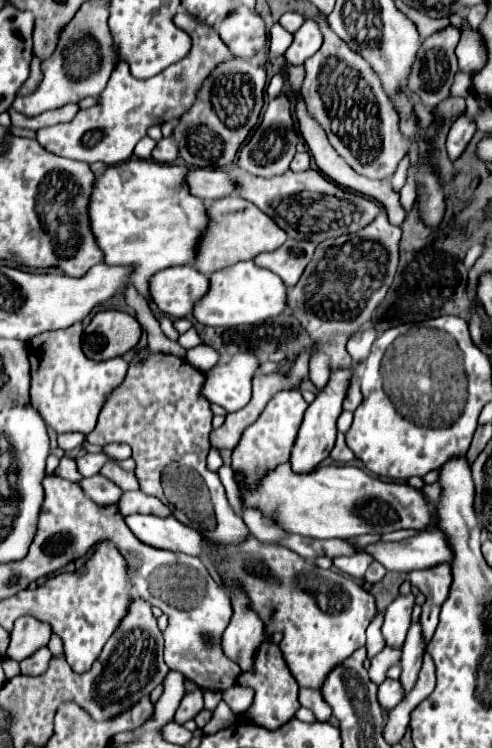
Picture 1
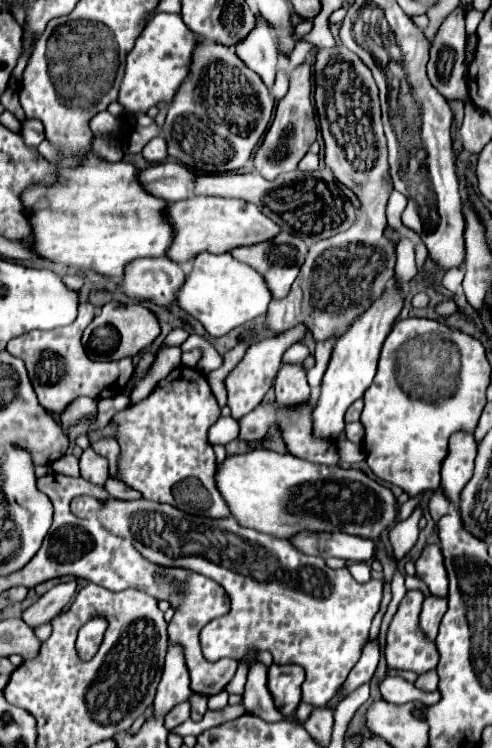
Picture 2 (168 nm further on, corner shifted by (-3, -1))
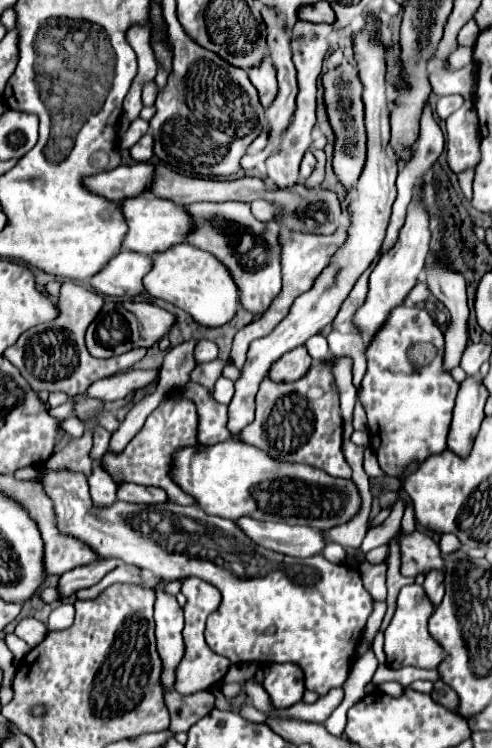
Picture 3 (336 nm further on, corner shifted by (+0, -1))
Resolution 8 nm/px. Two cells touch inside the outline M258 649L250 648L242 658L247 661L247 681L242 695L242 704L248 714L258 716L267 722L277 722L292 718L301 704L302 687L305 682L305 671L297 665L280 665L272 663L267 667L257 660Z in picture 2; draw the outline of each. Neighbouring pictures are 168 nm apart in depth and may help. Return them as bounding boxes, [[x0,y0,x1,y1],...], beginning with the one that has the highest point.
[[242,648,285,722],[267,663,305,719]]

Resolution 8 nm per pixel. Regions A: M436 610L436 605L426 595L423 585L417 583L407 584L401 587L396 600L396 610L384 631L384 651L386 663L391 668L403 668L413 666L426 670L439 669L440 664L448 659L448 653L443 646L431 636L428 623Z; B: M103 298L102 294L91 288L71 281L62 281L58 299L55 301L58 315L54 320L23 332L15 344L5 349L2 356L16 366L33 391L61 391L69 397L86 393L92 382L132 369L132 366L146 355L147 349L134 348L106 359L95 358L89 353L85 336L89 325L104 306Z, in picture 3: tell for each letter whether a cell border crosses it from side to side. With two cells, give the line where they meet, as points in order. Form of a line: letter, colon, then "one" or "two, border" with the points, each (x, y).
A: one
B: one

